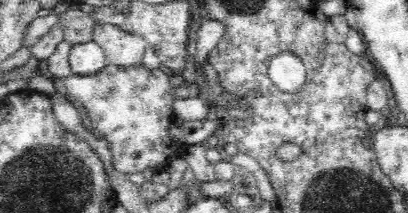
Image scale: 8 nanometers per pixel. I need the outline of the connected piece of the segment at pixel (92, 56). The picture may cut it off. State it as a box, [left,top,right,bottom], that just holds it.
[69,40,107,75]

